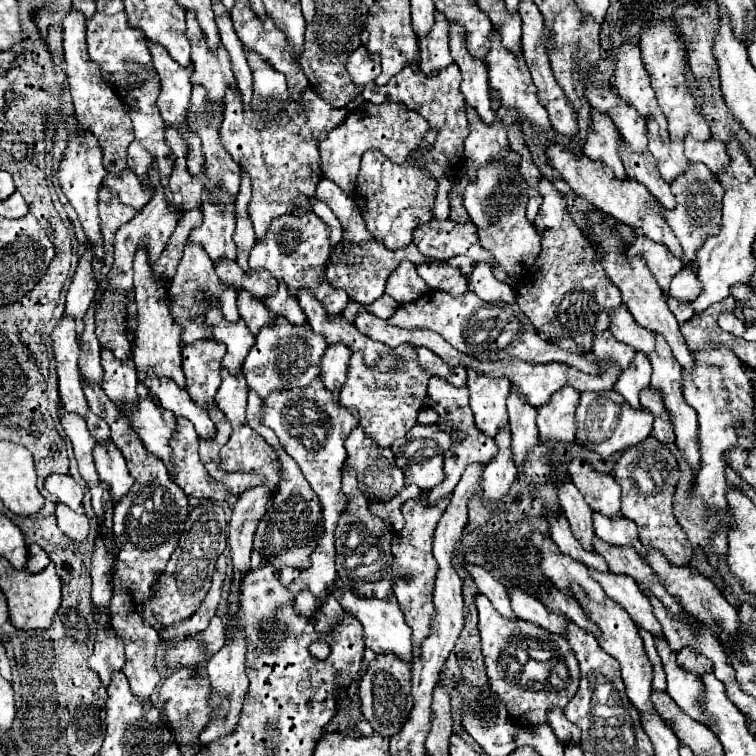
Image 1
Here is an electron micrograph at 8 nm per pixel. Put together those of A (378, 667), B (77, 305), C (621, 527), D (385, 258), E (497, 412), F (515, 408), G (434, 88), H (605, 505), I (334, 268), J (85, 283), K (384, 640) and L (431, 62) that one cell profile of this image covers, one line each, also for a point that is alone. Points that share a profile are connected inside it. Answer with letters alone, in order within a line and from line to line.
A
B J
C
D I
E
F
G
H
K
L

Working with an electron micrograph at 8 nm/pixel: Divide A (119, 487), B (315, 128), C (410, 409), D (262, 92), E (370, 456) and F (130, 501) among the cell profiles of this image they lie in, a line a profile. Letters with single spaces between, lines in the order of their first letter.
A
B D
C
E
F

